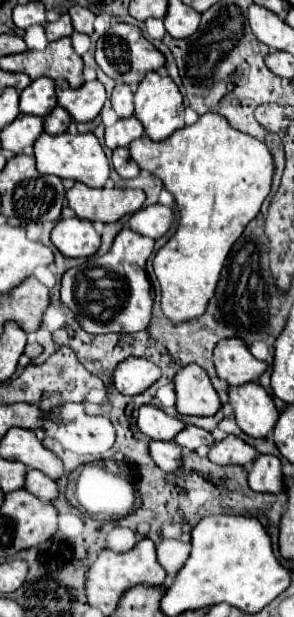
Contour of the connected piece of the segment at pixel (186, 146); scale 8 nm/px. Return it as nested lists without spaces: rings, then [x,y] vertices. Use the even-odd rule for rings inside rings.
[[[205,113],[203,117],[199,117],[195,125],[177,129],[177,133],[173,133],[173,137],[165,141],[155,143],[143,135],[137,141],[133,141],[133,145],[129,145],[129,151],[131,151],[131,157],[139,163],[139,167],[157,175],[177,201],[177,209],[181,215],[179,229],[157,251],[153,259],[153,269],[161,285],[163,313],[173,323],[191,321],[199,317],[201,313],[205,313],[207,301],[215,293],[215,285],[217,285],[227,253],[231,251],[233,243],[241,237],[249,221],[257,217],[263,201],[267,199],[271,191],[271,183],[273,183],[273,173],[275,173],[273,157],[265,143],[241,131],[235,131],[231,125],[227,125],[225,117],[217,113]]]

